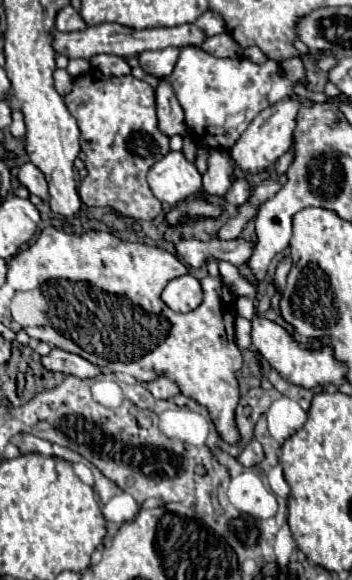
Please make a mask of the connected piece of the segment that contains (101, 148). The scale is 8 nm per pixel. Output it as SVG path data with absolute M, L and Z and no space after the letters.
M85 73L75 79L65 105L77 119L81 149L85 153L87 177L79 187L81 201L87 207L111 207L121 217L137 221L153 221L163 215L161 201L145 181L149 167L169 153L169 137L157 125L153 87L133 75L107 77Z

